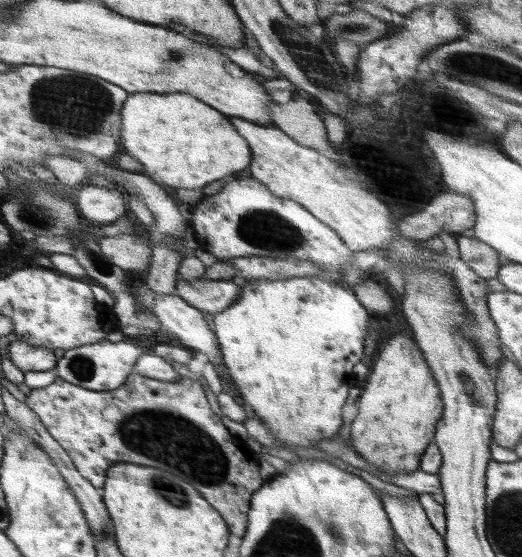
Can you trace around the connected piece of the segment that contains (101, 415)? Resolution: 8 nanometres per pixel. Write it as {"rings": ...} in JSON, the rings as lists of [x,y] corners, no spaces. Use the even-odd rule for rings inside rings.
{"rings":[[[134,372],[119,389],[97,391],[72,384],[58,376],[51,385],[32,390],[26,402],[41,416],[52,436],[60,441],[74,459],[79,471],[94,486],[104,489],[109,469],[119,463],[136,462],[160,468],[196,486],[196,490],[204,498],[208,498],[208,502],[212,502],[212,506],[216,506],[220,514],[224,514],[224,520],[228,520],[228,526],[232,526],[234,538],[239,539],[246,533],[251,498],[262,486],[262,480],[260,476],[254,478],[256,470],[252,470],[254,466],[250,462],[250,456],[246,456],[248,450],[240,450],[240,446],[234,446],[234,436],[212,411],[198,381],[180,377],[178,381],[164,382]]]}

